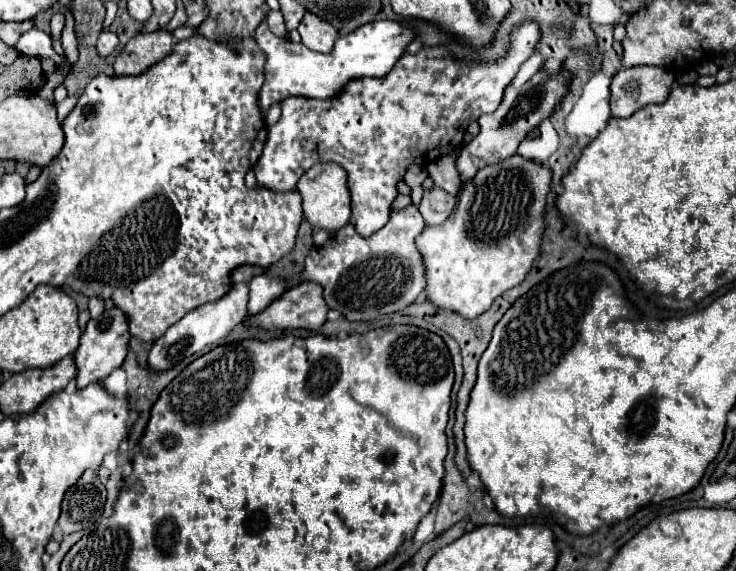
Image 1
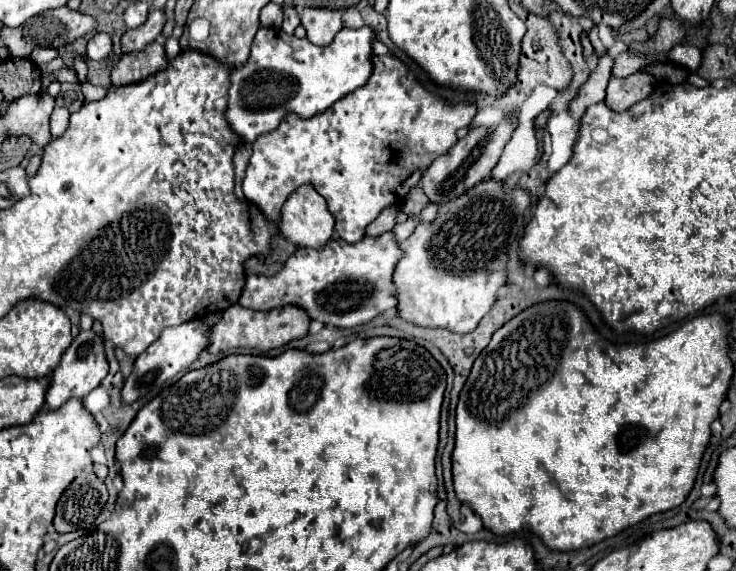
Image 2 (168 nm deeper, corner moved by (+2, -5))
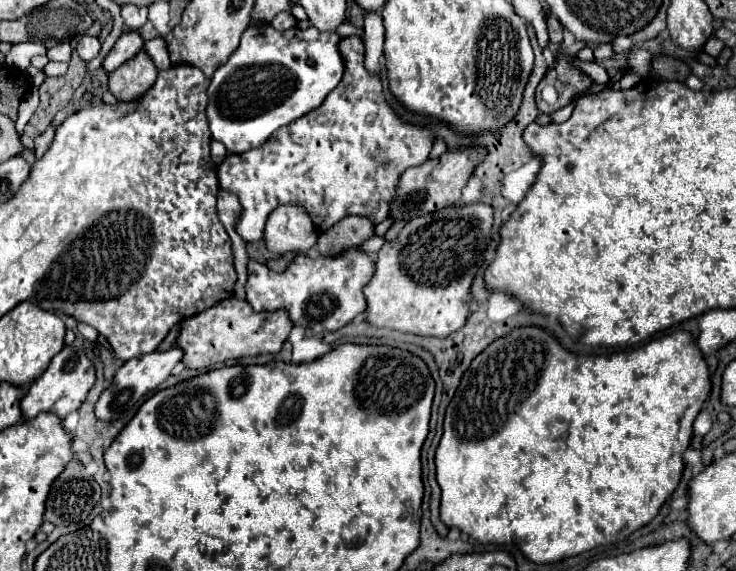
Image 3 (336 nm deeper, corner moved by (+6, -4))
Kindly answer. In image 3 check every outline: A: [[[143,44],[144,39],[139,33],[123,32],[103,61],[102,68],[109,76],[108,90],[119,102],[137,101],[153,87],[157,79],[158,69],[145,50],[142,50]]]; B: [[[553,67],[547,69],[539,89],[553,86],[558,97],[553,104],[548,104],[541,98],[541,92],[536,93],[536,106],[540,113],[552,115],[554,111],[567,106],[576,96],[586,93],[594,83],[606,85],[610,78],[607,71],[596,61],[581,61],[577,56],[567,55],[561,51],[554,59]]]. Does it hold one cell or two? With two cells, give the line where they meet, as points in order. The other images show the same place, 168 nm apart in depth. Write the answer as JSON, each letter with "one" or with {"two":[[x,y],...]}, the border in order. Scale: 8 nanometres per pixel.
{"A":{"two":[[142,50],[139,50],[108,74]]},"B":{"two":[[574,57],[571,61],[594,82]]}}

